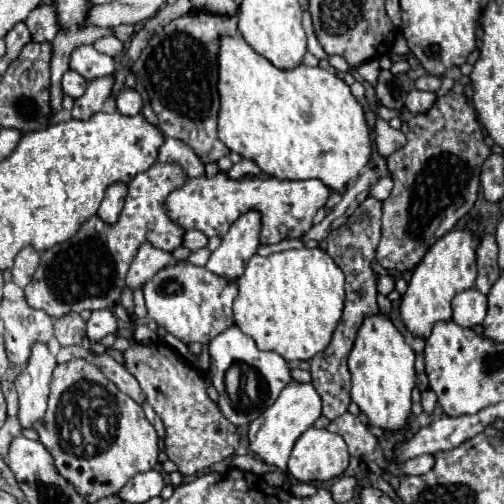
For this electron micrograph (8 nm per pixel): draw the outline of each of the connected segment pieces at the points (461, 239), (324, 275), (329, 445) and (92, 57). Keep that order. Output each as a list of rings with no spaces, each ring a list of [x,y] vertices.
[[[450,231],[438,239],[414,267],[408,281],[408,291],[400,299],[400,319],[412,335],[426,339],[434,323],[452,319],[452,297],[470,289],[476,281],[476,245],[478,237],[470,231]]]
[[[292,249],[272,253],[268,257],[254,255],[244,275],[238,279],[238,295],[234,299],[234,323],[256,341],[260,351],[274,351],[290,361],[308,361],[324,351],[340,321],[344,307],[344,273],[322,249]]]
[[[310,427],[296,441],[288,471],[304,483],[330,481],[346,471],[348,461],[348,447],[340,435],[328,429]]]
[[[82,45],[72,53],[70,69],[78,71],[86,81],[108,77],[116,71],[116,63],[110,55],[98,53],[92,45]]]

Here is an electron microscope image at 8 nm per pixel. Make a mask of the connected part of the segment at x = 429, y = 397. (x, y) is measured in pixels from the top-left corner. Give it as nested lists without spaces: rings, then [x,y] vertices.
[[[430,389],[425,390],[422,393],[421,405],[424,412],[432,413],[437,405],[436,394]]]

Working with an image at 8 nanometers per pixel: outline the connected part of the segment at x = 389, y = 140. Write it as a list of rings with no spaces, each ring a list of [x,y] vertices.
[[[382,117],[376,119],[376,147],[382,157],[390,157],[394,151],[406,145],[406,135],[400,129],[392,129]]]

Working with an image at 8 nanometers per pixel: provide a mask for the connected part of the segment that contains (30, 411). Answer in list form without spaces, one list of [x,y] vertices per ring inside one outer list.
[[[34,343],[28,365],[16,377],[14,385],[20,397],[18,419],[22,427],[30,429],[46,413],[46,401],[50,393],[50,379],[56,367],[54,355],[48,351],[46,343]]]

